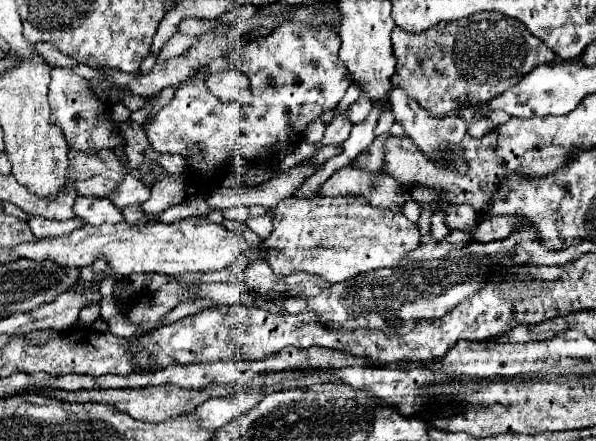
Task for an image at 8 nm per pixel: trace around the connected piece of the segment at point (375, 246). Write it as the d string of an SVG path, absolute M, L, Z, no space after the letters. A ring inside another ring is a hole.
M284 198L272 216L274 230L264 240L262 248L268 250L268 258L264 258L276 276L290 276L296 272L316 274L324 282L344 282L358 274L376 270L376 268L392 268L396 266L408 252L420 246L420 232L418 228L402 214L392 210L378 210L372 208L364 198L314 198L314 200L300 200L300 198Z

